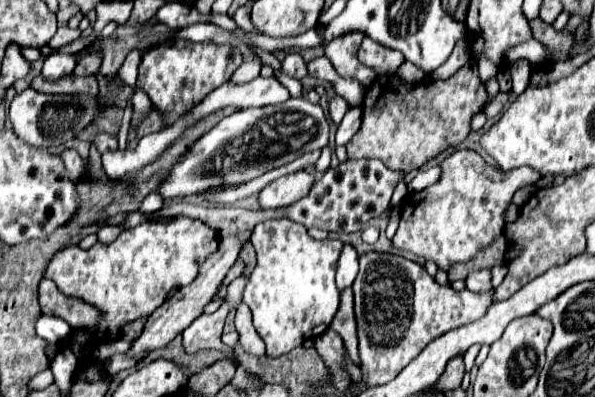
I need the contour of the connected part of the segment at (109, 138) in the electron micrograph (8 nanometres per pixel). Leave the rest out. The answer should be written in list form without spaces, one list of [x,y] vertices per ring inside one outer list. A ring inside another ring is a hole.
[[[100,133],[100,135],[96,135],[94,145],[98,147],[98,151],[100,151],[100,153],[104,153],[104,151],[116,151],[116,149],[118,149],[118,139],[116,139],[114,135]]]

